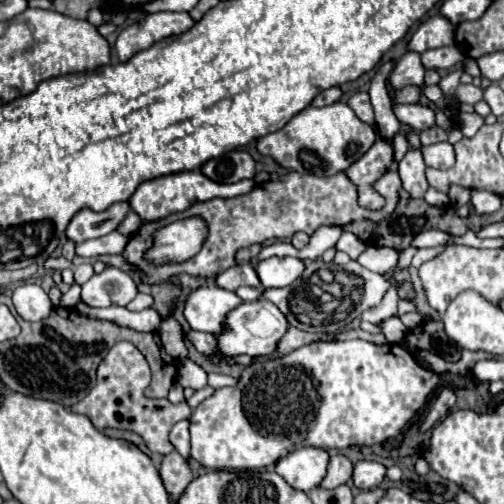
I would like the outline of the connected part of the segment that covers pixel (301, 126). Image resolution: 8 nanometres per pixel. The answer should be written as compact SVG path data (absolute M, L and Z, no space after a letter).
M338 101L328 107L306 107L304 111L294 115L282 129L260 137L256 149L260 155L272 157L284 169L322 177L324 173L334 175L338 171L346 171L372 147L374 141L374 127L362 123L346 103Z

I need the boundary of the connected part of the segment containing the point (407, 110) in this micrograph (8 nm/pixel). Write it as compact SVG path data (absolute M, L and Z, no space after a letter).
M394 103L392 111L400 123L404 123L416 131L422 131L422 129L428 129L434 125L434 109L432 107L424 107L418 103L414 103L414 105Z

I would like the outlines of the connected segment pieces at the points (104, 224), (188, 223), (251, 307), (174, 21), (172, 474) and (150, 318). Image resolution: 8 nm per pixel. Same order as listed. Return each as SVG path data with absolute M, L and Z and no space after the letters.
M126 201L114 203L112 207L108 207L102 213L82 209L70 221L70 225L66 229L66 237L72 239L74 243L82 243L82 241L88 241L88 239L108 235L110 231L114 231L122 223L122 219L126 217L128 211L130 211L130 205Z
M200 217L166 225L154 235L154 247L146 253L154 263L180 263L194 257L206 239L206 223Z
M258 299L258 301L244 301L238 307L234 307L226 319L224 327L220 333L216 333L216 353L210 355L210 363L218 365L228 357L238 357L238 355L258 355L258 353L274 353L278 341L288 329L288 321L280 309L270 303L268 299Z
M170 11L150 13L142 21L132 23L118 33L118 39L114 45L116 55L122 63L126 63L138 51L148 49L150 45L154 45L164 37L180 35L188 31L192 25L194 21L190 21L188 13L170 13Z
M172 451L164 457L164 461L160 465L160 475L162 475L164 487L172 499L176 499L194 477L188 467L188 461L182 459L176 451Z
M84 303L76 305L78 313L88 315L88 317L98 317L98 319L106 319L106 321L114 321L122 327L140 331L140 333L148 333L148 331L156 331L160 325L160 317L154 309L144 309L144 311L128 311L126 307L106 307L106 309L92 309L86 307Z

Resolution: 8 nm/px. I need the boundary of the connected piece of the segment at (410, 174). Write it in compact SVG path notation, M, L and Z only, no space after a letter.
M408 151L404 155L404 159L400 161L400 179L402 179L402 187L410 193L412 199L422 199L426 189L428 189L428 181L424 175L424 159L420 151Z

